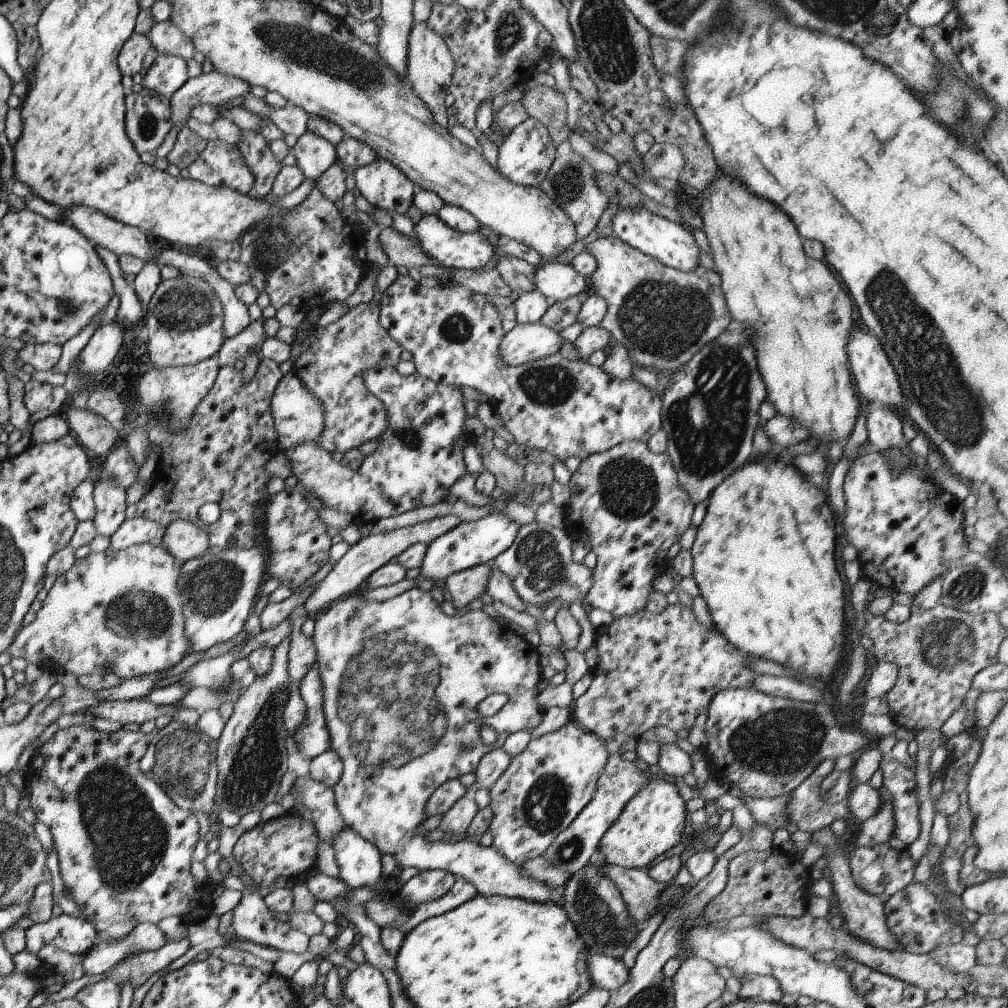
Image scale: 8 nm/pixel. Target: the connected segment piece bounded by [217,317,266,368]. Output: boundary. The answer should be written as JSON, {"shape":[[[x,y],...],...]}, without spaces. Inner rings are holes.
{"shape":[[[259,318],[255,322],[250,322],[239,334],[225,339],[217,352],[217,362],[219,368],[222,366],[232,366],[236,360],[243,362],[250,353],[257,353],[257,358],[262,359],[259,353],[261,344],[265,342],[266,336],[263,332],[265,318]]]}

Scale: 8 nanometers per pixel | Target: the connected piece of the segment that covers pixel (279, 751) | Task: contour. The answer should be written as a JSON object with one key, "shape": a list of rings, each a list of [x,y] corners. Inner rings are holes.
{"shape":[[[289,637],[272,647],[273,660],[265,676],[255,680],[233,703],[233,710],[216,740],[217,780],[215,784],[216,810],[229,810],[240,817],[249,812],[261,812],[273,803],[281,776],[287,769],[287,755],[291,751],[283,726],[282,712],[291,683],[287,674]]]}

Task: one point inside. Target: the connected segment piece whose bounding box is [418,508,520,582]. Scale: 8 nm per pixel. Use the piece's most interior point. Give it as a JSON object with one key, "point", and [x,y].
{"point":[468,544]}

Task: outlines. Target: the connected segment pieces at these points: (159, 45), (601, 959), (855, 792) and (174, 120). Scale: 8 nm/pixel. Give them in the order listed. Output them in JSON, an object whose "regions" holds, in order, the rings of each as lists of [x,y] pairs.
{"regions":[[[[169,19],[153,23],[145,35],[157,54],[176,56],[187,62],[195,51],[189,38]]],[[[587,954],[587,974],[591,984],[607,992],[615,992],[621,984],[627,982],[629,969],[626,969],[621,958],[598,954]]],[[[869,783],[854,784],[846,800],[850,815],[861,823],[867,818],[873,818],[883,804],[878,790]]],[[[211,71],[188,78],[169,99],[169,122],[171,128],[189,118],[189,112],[197,104],[216,106],[219,102],[227,102],[229,98],[237,98],[249,91],[247,82]]]]}

